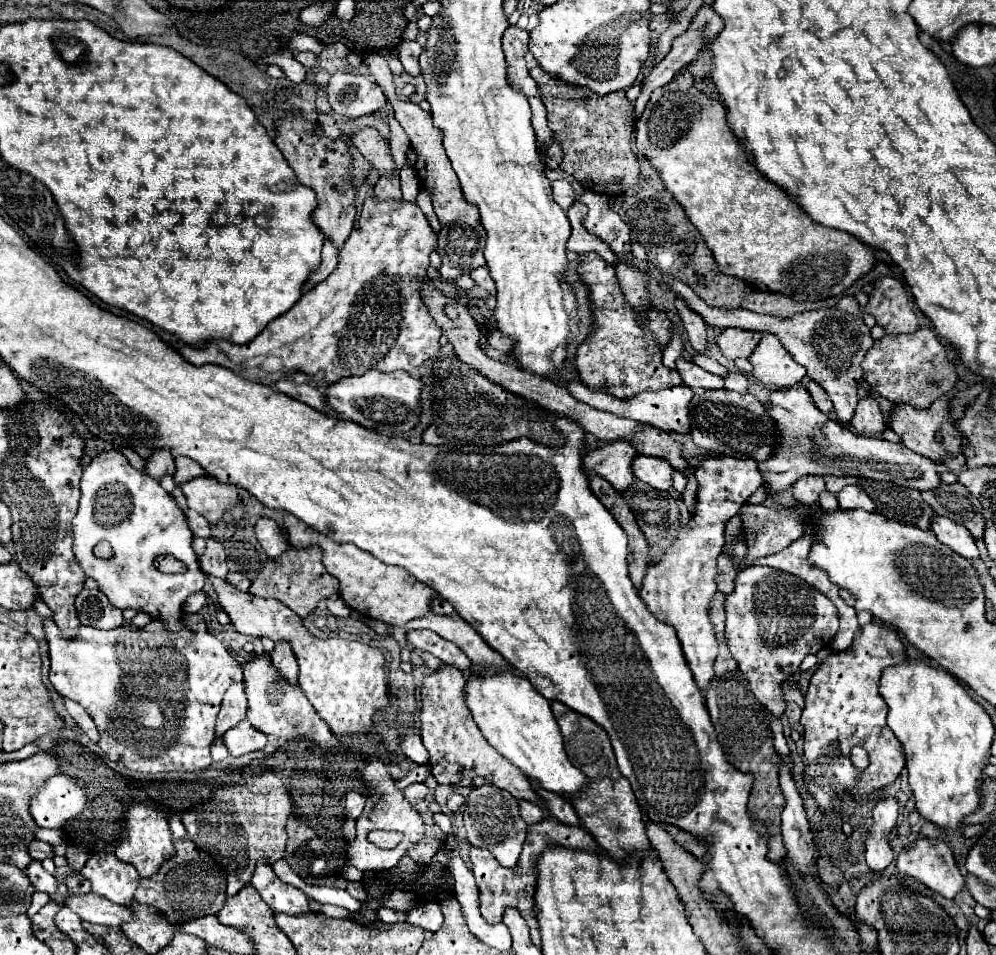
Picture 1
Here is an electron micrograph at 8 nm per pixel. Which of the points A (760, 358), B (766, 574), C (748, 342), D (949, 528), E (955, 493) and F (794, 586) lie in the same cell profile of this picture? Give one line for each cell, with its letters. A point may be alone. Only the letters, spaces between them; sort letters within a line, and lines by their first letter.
A
B F
C
D
E

